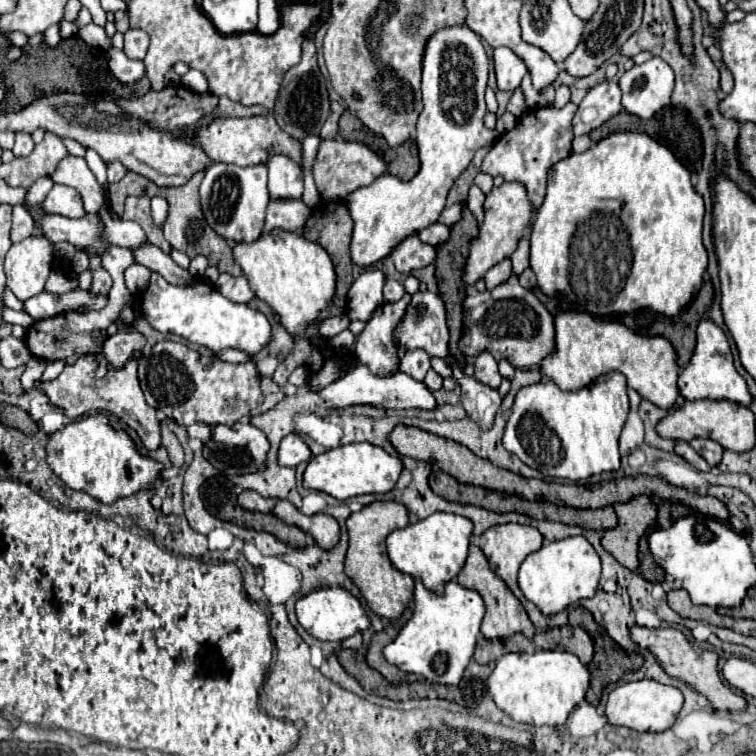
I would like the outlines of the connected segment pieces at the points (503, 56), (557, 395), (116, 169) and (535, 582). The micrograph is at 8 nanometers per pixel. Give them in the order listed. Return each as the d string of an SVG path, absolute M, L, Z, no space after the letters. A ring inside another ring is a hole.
M498 47L494 49L494 69L498 77L498 89L502 91L514 91L520 87L522 77L526 75L526 65L524 61L510 51L508 47Z
M608 373L596 379L586 389L576 393L562 391L556 383L536 383L518 391L512 415L506 423L504 431L504 447L518 455L528 467L538 469L542 475L582 481L592 475L600 475L606 471L620 469L620 453L618 453L618 437L628 417L628 395L626 395L626 379L622 373Z
M118 161L108 163L108 183L118 183L126 173L128 173L128 169L122 163L118 163Z
M566 537L546 543L536 553L530 553L520 565L518 585L528 601L532 601L544 617L552 617L572 603L594 597L600 579L600 557L584 537Z

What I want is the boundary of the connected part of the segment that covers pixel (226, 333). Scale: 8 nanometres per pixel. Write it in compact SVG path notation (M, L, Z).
M152 273L148 289L142 293L142 313L160 333L174 333L190 343L204 345L214 353L234 347L256 357L272 339L272 327L264 313L248 305L234 305L214 285L198 283L188 287L170 285L162 275Z

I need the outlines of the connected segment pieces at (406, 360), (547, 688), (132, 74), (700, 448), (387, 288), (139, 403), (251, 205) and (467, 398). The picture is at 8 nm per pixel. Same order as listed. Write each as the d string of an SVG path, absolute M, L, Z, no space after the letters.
M406 349L404 351L402 361L400 361L402 373L408 373L416 381L424 381L428 369L430 369L430 355L428 353L424 353L422 349L414 349L414 351Z
M536 651L508 653L498 663L486 681L494 703L514 721L526 725L562 725L570 711L584 699L590 673L580 659L568 651Z
M108 49L108 67L120 83L134 83L144 77L144 63L128 59L120 49Z
M692 439L690 441L690 447L696 453L700 453L708 461L708 465L712 465L712 467L720 463L722 453L724 453L724 449L716 441L710 441L710 439Z
M386 279L386 285L384 285L384 301L386 303L396 303L404 297L404 287L398 283L398 281L392 281L392 279Z
M120 329L116 335L108 337L108 341L104 343L104 357L108 359L110 369L102 379L94 379L96 359L92 355L84 355L80 357L80 361L76 361L76 365L64 367L64 371L54 381L46 381L46 383L40 381L36 383L36 387L48 395L54 407L62 409L72 419L84 417L86 411L90 409L104 409L108 413L114 413L138 433L146 449L154 451L160 447L160 421L156 419L156 409L152 409L144 401L144 393L140 389L138 375L136 375L138 363L128 359L134 349L144 349L144 345L146 345L146 339L138 331L126 333L124 329Z
M214 163L208 167L202 185L200 185L200 201L206 223L226 241L234 243L252 243L262 235L264 215L268 207L268 187L266 187L266 165L256 167L238 167L226 163Z
M460 377L458 383L462 387L460 403L466 409L468 417L482 429L488 431L494 425L494 417L500 409L502 397L496 389L488 389L488 385L482 385L474 377Z

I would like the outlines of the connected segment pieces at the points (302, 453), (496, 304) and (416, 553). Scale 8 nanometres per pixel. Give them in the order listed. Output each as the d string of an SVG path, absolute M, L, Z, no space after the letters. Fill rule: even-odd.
M290 433L288 437L284 437L284 441L280 443L280 453L278 453L278 461L284 467L296 467L302 461L308 461L312 457L308 445L304 443L304 439L298 433Z
M516 275L492 291L466 297L464 335L460 339L460 351L466 357L490 351L496 361L506 359L516 369L538 371L540 361L554 349L554 317L532 291L518 283Z
M434 513L432 517L426 517L414 525L392 531L386 539L388 557L398 571L408 573L414 579L420 579L426 589L442 595L444 585L456 579L460 569L464 567L470 535L472 535L472 521L468 521L466 517L452 513Z

